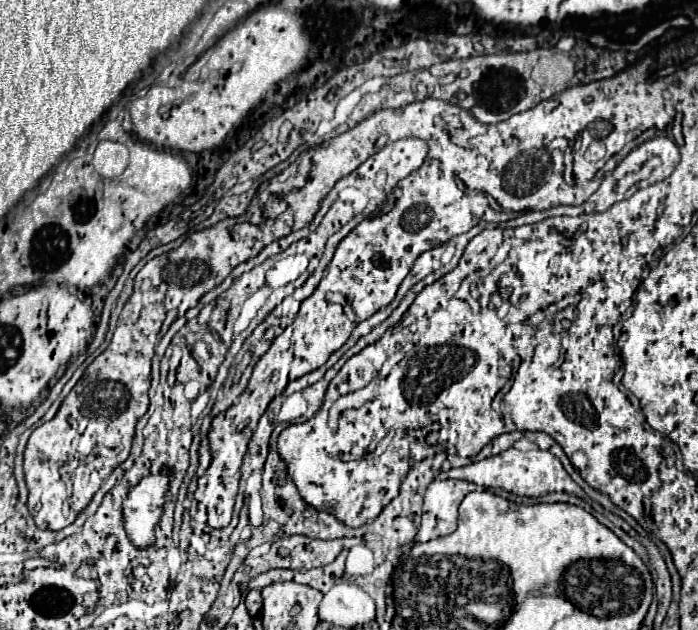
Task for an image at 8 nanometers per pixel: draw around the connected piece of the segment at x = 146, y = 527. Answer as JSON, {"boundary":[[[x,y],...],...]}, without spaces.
{"boundary":[[[166,474],[146,476],[138,486],[130,488],[124,502],[124,526],[134,546],[144,548],[154,542],[154,526],[160,520],[164,496],[170,478]]]}

